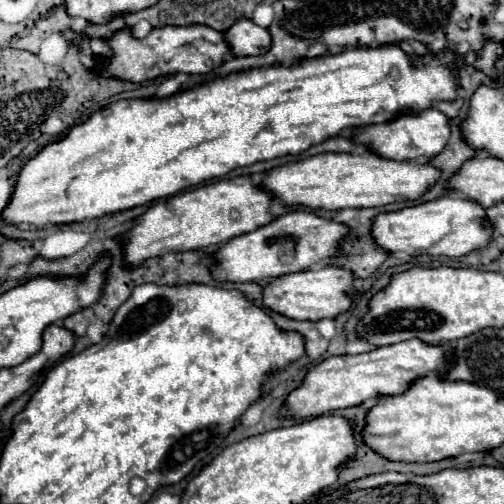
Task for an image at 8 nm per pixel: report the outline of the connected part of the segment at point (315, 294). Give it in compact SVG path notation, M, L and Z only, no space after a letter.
M336 266L310 268L302 272L292 272L284 276L276 276L262 288L262 304L266 310L282 314L292 320L322 320L334 318L340 312L350 308L350 284L354 282L354 274Z

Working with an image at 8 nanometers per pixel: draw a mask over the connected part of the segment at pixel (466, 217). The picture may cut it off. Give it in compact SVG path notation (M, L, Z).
M446 194L430 202L408 206L396 212L380 212L372 222L372 238L386 252L406 252L410 256L464 256L484 248L492 238L492 226L480 204L456 194Z

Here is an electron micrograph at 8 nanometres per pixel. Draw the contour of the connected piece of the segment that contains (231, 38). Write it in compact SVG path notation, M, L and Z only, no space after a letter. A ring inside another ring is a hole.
M236 20L226 30L228 48L234 54L234 58L246 58L246 56L260 56L268 52L270 48L270 34L266 28L256 26L252 20Z

